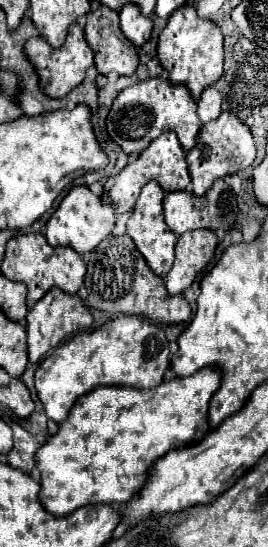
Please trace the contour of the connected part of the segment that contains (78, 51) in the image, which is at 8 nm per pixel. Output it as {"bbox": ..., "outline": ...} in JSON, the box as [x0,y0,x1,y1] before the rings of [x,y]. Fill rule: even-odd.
{"bbox":[24,25,94,99],"outline":[[[72,25],[70,35],[68,35],[68,41],[66,41],[66,45],[62,45],[60,49],[52,49],[52,47],[48,45],[48,41],[44,41],[42,37],[32,37],[32,39],[28,39],[26,45],[24,45],[24,55],[26,55],[26,59],[34,65],[36,73],[38,73],[40,91],[42,91],[46,97],[52,97],[52,99],[66,97],[76,85],[80,85],[80,83],[84,81],[86,69],[94,65],[94,51],[92,51],[90,45],[86,43],[84,31],[82,31],[78,25]]]}

